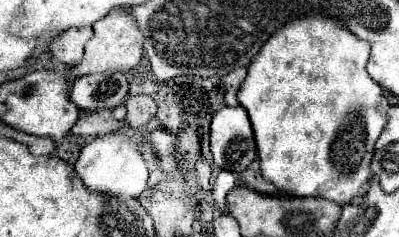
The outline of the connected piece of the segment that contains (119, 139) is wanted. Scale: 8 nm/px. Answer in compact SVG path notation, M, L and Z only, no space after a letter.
M118 130L118 132L96 136L92 142L88 142L82 148L78 162L74 164L76 174L90 190L138 198L140 192L146 188L146 180L148 180L146 164L138 150L138 142L140 138L130 130Z

